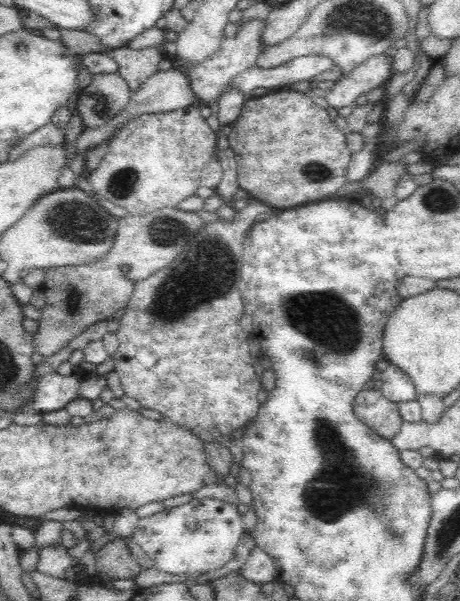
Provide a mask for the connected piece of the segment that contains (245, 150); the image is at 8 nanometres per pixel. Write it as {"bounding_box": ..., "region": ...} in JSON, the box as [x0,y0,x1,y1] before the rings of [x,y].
{"bounding_box":[232,90,352,210],"region":[[[288,90],[249,98],[232,125],[237,127],[238,133],[233,149],[237,155],[237,181],[239,187],[249,193],[249,197],[282,210],[331,199],[347,183],[345,175],[352,153],[345,143],[345,133],[333,123],[327,110],[313,102],[309,96]]]}

